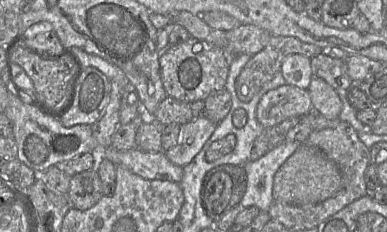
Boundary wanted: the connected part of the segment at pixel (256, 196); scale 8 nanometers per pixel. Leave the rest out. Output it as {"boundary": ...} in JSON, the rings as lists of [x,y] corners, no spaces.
{"boundary":[[[283,142],[280,146],[268,151],[260,159],[248,161],[244,165],[247,174],[247,187],[240,202],[243,208],[255,206],[261,212],[268,212],[273,202],[274,176],[301,144]]]}

